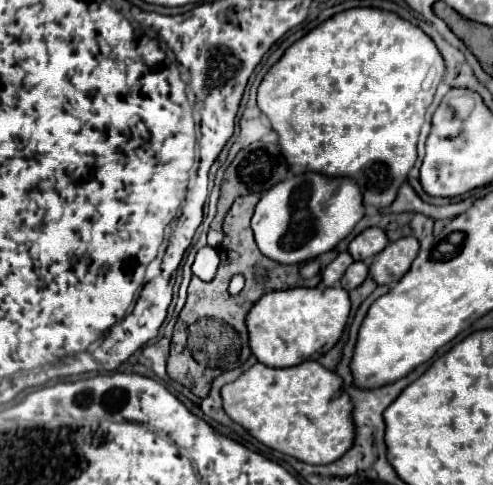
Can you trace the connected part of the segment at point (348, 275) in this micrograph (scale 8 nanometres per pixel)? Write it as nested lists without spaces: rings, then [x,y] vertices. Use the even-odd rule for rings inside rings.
[[[355,261],[355,263],[351,263],[351,267],[347,267],[347,271],[345,271],[343,279],[341,279],[341,287],[351,291],[351,289],[359,287],[365,281],[367,275],[369,275],[367,263],[365,261]]]

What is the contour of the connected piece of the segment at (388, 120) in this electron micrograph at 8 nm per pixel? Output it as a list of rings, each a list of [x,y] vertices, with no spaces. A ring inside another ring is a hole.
[[[355,7],[355,9],[347,9],[343,13],[333,15],[331,19],[323,21],[313,31],[309,31],[305,37],[295,41],[283,53],[283,57],[265,73],[265,77],[259,85],[257,103],[259,103],[259,109],[263,111],[263,115],[269,119],[271,127],[279,133],[279,147],[281,147],[283,155],[287,157],[287,163],[289,163],[293,173],[317,171],[317,173],[323,173],[323,175],[329,175],[329,177],[337,177],[337,175],[351,177],[359,183],[365,205],[387,207],[387,205],[393,203],[393,199],[397,195],[397,189],[407,181],[407,173],[411,171],[413,163],[417,161],[419,129],[425,121],[425,113],[427,113],[427,109],[433,101],[433,95],[435,95],[439,83],[443,81],[443,73],[445,73],[445,63],[443,63],[443,57],[439,55],[439,49],[435,47],[433,39],[429,35],[425,35],[417,25],[413,25],[411,21],[405,21],[399,15],[395,15],[391,11],[385,11],[385,9]]]

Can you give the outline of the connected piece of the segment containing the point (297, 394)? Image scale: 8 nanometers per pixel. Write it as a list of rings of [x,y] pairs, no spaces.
[[[305,361],[287,369],[271,369],[267,365],[255,363],[237,381],[225,385],[221,389],[221,395],[223,409],[235,423],[243,425],[263,445],[291,455],[303,463],[327,465],[331,461],[341,459],[353,447],[355,421],[351,397],[343,387],[343,379],[335,371],[325,369],[319,361]]]

